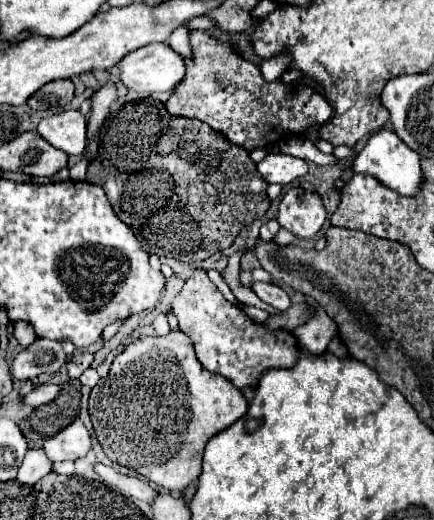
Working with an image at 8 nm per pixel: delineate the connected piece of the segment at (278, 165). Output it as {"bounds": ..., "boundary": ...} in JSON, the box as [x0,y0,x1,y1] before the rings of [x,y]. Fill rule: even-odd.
{"bounds":[258,154,308,186],"boundary":[[[268,154],[260,164],[258,172],[268,184],[290,186],[294,180],[300,180],[308,172],[308,164],[302,158],[288,154]]]}

